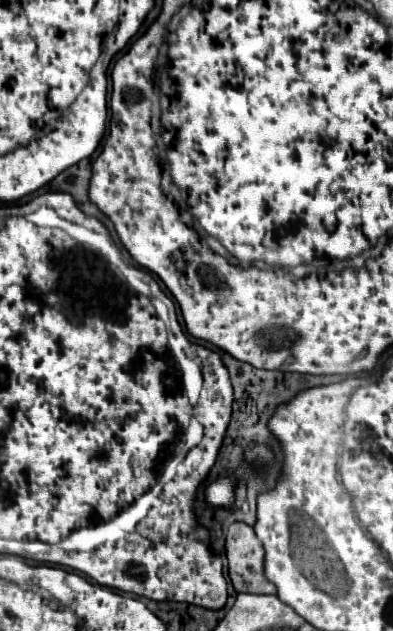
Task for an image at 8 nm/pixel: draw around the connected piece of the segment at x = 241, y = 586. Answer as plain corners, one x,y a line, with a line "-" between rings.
242,521
230,525
226,535
230,579
238,593
276,593
264,577
264,549
254,529

